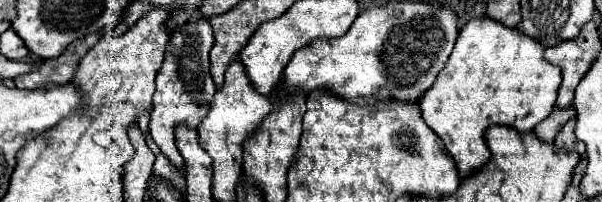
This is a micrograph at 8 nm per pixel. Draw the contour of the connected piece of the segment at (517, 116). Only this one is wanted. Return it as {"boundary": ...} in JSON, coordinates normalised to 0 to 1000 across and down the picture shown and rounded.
{"boundary":[[[787,84],[767,134],[754,252],[748,262],[748,292],[731,351],[724,411],[701,470],[698,490],[701,579],[711,609],[711,629],[734,678],[741,738],[757,797],[764,876],[774,876],[787,856],[787,837],[797,837],[814,777],[804,698],[807,629],[814,629],[817,609],[831,609],[854,629],[864,658],[884,649],[890,609],[907,589],[917,530],[924,520],[924,460],[930,401],[934,401],[930,332],[914,322],[907,302],[904,233],[894,203],[884,203],[864,144],[844,144],[837,124],[827,124],[824,94]]]}

